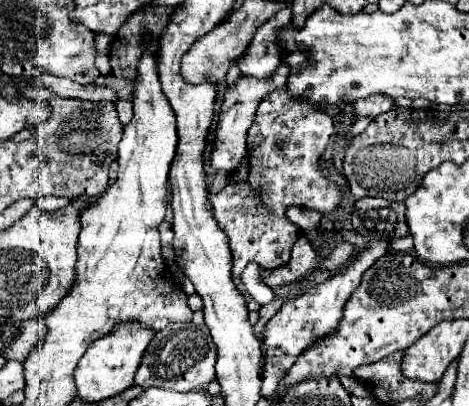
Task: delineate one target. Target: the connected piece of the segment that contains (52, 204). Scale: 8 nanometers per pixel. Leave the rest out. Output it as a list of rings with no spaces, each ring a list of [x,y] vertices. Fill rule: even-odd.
[[[40,196],[36,200],[36,204],[42,208],[42,210],[58,210],[58,208],[64,208],[68,206],[72,200],[70,198],[58,198],[58,196]]]

